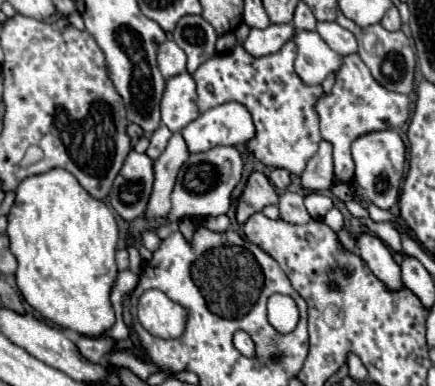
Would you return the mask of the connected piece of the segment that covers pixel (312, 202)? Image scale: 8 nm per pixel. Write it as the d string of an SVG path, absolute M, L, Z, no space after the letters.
M310 193L304 197L304 203L306 203L310 217L316 221L320 221L326 215L326 211L330 211L334 207L334 201L324 193Z

